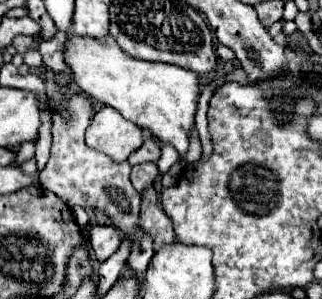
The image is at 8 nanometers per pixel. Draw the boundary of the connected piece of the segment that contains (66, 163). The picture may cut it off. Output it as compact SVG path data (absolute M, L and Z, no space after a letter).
M69 93L69 99L59 105L59 109L53 113L53 145L51 145L51 157L43 171L39 173L39 183L53 191L61 201L65 201L69 207L81 205L81 207L93 207L103 211L107 217L113 219L115 227L119 227L125 235L131 235L137 239L133 241L131 255L127 263L133 267L137 273L137 279L143 281L145 269L155 255L153 251L153 241L149 235L141 233L137 229L137 217L139 217L139 207L141 207L141 197L133 189L129 181L131 165L129 161L117 163L111 161L105 153L99 153L97 149L91 149L85 145L85 129L89 127L89 121L93 117L93 103L85 93Z

